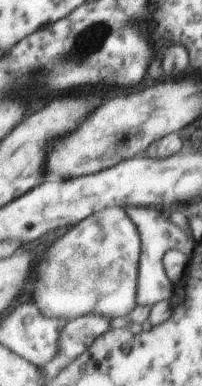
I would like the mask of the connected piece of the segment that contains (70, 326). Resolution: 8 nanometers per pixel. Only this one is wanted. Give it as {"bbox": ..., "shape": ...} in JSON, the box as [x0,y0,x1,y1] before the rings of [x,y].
{"bbox":[58,313,111,358],"shape":[[[89,313],[68,320],[61,328],[58,336],[58,354],[65,358],[78,357],[88,349],[88,346],[109,329],[111,318]]]}

